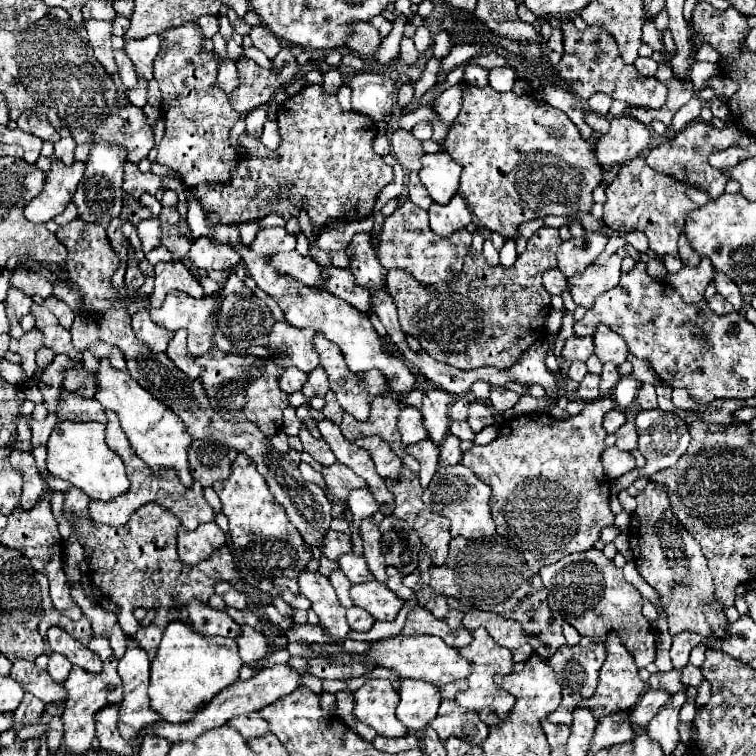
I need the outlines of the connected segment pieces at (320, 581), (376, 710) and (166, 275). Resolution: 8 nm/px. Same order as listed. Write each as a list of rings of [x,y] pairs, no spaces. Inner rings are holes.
[[[303,569],[297,577],[299,593],[311,601],[311,609],[319,615],[319,625],[335,639],[343,641],[349,633],[349,623],[345,619],[345,609],[339,605],[337,593],[329,579],[317,571]]]
[[[387,679],[367,681],[361,689],[353,693],[355,697],[355,717],[373,727],[383,737],[401,737],[407,733],[399,719],[395,717],[395,705],[399,703],[399,693]]]
[[[169,261],[169,263],[157,263],[155,265],[155,291],[149,299],[151,307],[159,307],[165,301],[165,295],[169,291],[183,291],[191,297],[203,297],[203,287],[189,273],[189,269],[181,261]]]

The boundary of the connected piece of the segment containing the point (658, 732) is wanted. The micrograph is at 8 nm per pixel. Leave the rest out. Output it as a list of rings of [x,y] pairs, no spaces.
[[[681,689],[679,693],[671,695],[669,703],[663,705],[659,709],[659,713],[647,725],[647,735],[651,735],[651,739],[659,741],[665,755],[671,755],[675,745],[679,743],[679,731],[677,731],[679,709],[685,701],[687,701],[687,691]]]

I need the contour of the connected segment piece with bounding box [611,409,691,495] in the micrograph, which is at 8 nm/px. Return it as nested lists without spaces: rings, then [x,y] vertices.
[[[651,409],[651,411],[639,411],[637,413],[637,419],[635,419],[635,425],[637,425],[637,435],[639,435],[639,451],[643,453],[643,457],[647,459],[647,465],[645,467],[635,467],[631,473],[623,475],[619,479],[619,485],[615,489],[611,489],[613,495],[617,495],[619,491],[627,489],[633,481],[637,481],[639,477],[651,477],[653,473],[661,471],[661,469],[667,469],[667,467],[673,467],[677,463],[677,459],[685,453],[687,445],[689,445],[689,433],[687,433],[687,423],[673,411],[663,411],[663,409]]]

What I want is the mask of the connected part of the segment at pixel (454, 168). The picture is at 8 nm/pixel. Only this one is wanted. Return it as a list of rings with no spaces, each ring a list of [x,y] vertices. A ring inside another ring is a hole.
[[[447,151],[425,153],[421,157],[421,165],[421,183],[427,187],[435,203],[445,205],[445,201],[449,201],[459,189],[459,175],[463,167],[457,161],[453,161]]]

